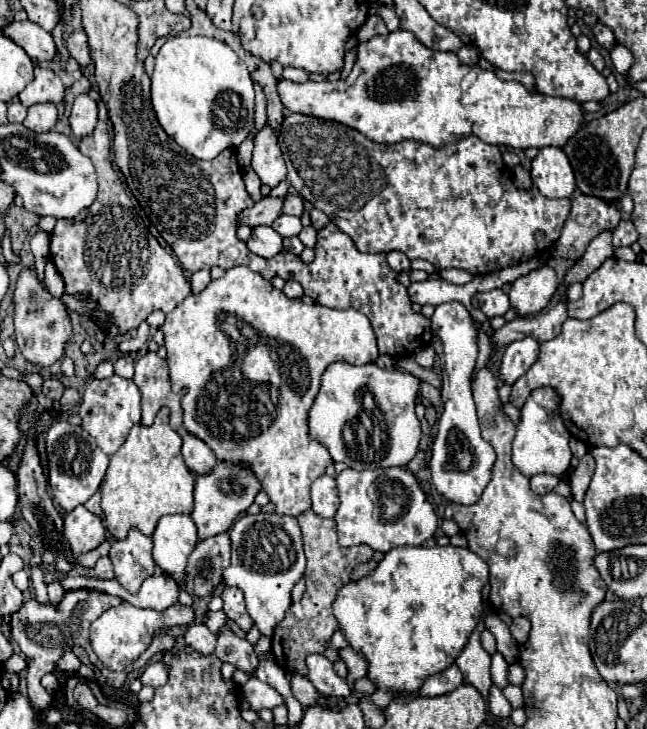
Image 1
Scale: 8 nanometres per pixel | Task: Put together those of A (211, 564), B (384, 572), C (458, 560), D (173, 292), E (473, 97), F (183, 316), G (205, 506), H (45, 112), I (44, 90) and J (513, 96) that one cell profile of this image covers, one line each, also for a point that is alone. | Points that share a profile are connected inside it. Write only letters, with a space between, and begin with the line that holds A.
A
B C
D
E J
F
G
H
I

